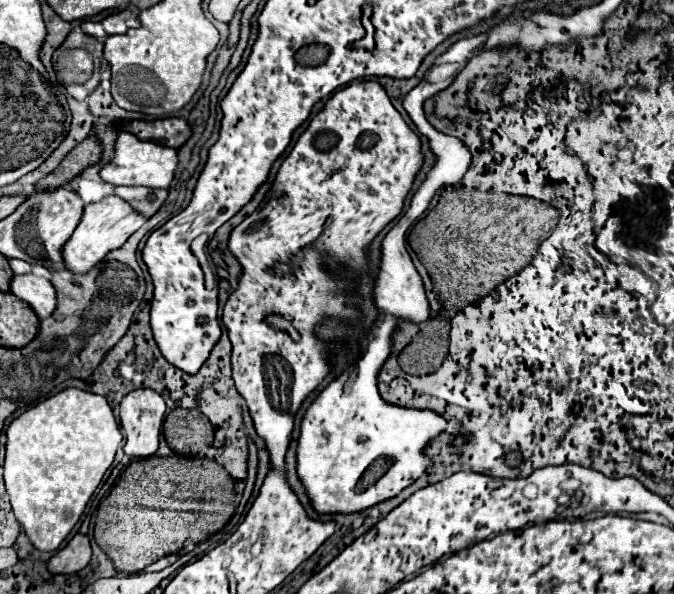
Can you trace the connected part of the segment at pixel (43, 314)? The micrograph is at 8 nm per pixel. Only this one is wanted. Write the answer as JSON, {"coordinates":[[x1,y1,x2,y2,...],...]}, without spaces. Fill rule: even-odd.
{"coordinates":[[15,274,11,278,11,294,27,302,39,318,47,318,55,310,55,290,47,278,33,274]]}

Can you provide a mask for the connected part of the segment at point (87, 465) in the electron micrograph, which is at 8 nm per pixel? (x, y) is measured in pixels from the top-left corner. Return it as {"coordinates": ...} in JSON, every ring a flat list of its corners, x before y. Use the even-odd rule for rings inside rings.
{"coordinates":[[65,388,59,394,27,408,9,424,5,436,7,454,3,462,3,480,11,498,15,518,21,522,27,538,37,550,55,552,81,518,91,494,99,486,121,444,123,436,119,432,113,410,107,404,105,396,79,388]]}

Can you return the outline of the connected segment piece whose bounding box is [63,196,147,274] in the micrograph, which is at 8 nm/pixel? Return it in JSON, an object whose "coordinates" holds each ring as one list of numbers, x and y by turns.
{"coordinates":[[105,196,101,202,85,206,79,226,75,228,73,236,63,246,65,268,73,274,87,274,89,268,93,268,97,262,101,262,109,250,121,248,125,244,125,240,135,230,139,230,145,222,147,222,147,218,137,214,125,200,121,200,117,196]]}

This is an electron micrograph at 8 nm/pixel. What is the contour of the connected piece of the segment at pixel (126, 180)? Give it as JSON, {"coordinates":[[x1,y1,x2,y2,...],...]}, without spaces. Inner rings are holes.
{"coordinates":[[121,132,115,140,111,162,101,164,99,176,103,182,113,186,147,186,147,188,169,188,177,168,177,152,155,142,143,142,129,132]]}

